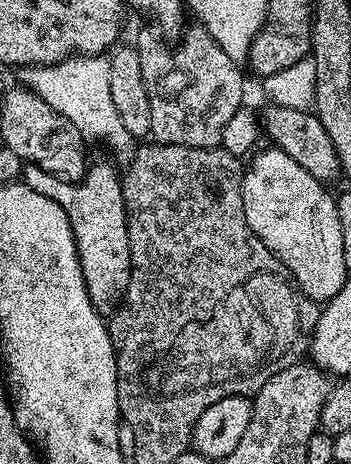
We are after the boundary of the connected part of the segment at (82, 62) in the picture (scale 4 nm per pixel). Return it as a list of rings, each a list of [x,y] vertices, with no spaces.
[[[100,54],[70,56],[51,66],[24,67],[20,74],[20,85],[47,100],[47,104],[51,104],[51,108],[55,108],[59,116],[67,116],[67,120],[75,124],[82,138],[90,143],[102,142],[114,154],[112,157],[118,163],[127,164],[132,160],[139,142],[131,136],[131,132],[127,132],[127,128],[123,128],[119,112],[115,112],[115,103],[111,101],[111,72],[108,57]]]

